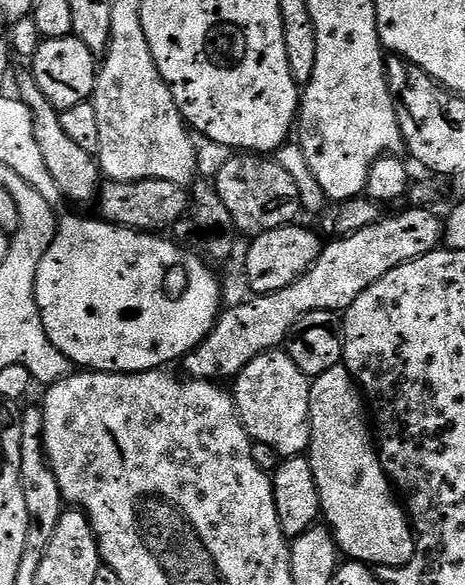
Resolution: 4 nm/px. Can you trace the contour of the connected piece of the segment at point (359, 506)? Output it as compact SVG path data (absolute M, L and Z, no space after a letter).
M340 365L311 379L309 421L311 422L309 458L313 477L317 481L321 515L335 537L336 547L348 560L366 563L375 569L404 567L415 552L415 533L411 530L411 521L404 504L397 498L397 492L381 465L364 396L347 367Z

